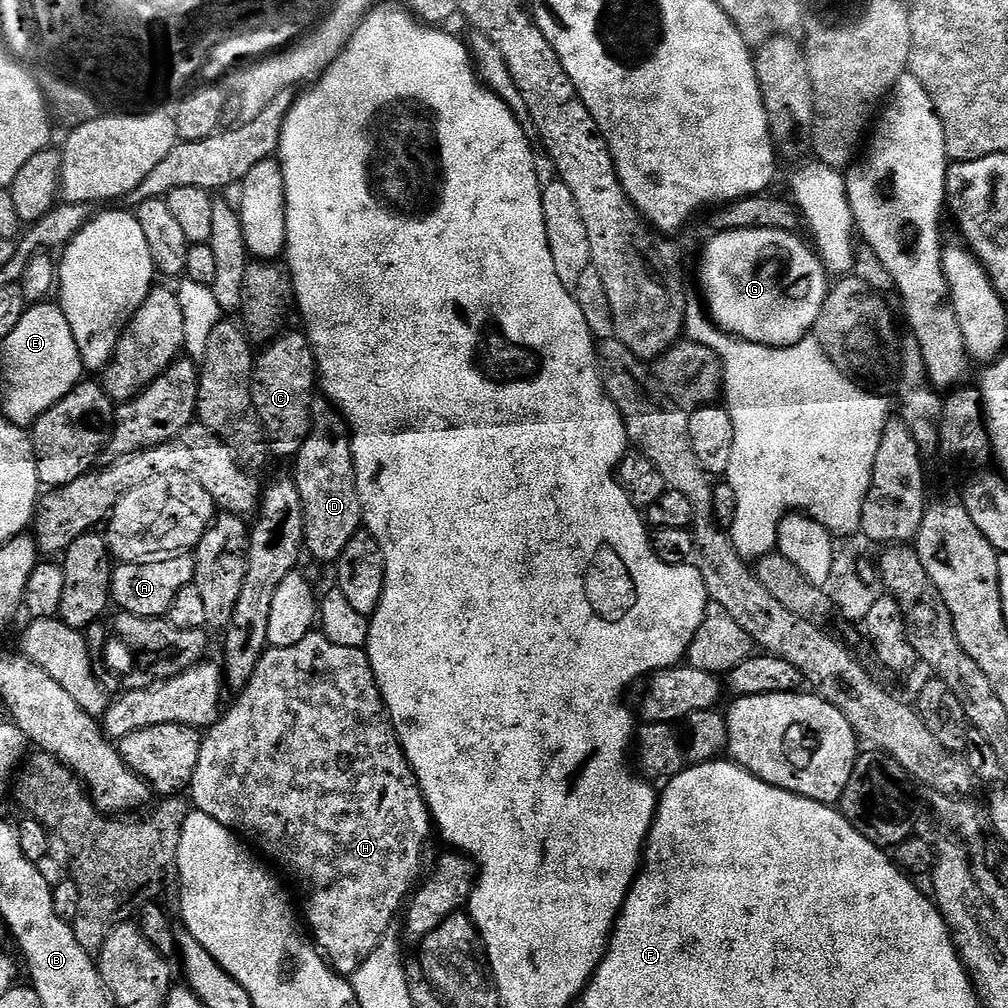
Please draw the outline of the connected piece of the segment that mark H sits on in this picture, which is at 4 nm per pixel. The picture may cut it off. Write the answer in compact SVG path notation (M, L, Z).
M313 630L306 638L302 638L302 642L294 642L294 646L269 647L262 654L250 682L237 696L240 697L237 698L236 705L229 712L227 709L207 729L205 736L208 737L201 742L200 753L197 756L195 753L190 777L190 793L192 792L192 800L196 803L193 804L195 811L214 818L214 822L239 833L249 845L257 844L266 855L276 859L277 866L296 883L296 888L300 891L304 916L312 927L310 936L316 947L327 957L334 971L345 978L351 977L360 968L360 963L380 945L380 941L391 929L388 927L391 926L396 911L398 916L402 905L409 899L417 883L416 875L420 872L420 855L423 854L424 843L428 840L428 828L430 832L428 804L424 801L412 767L408 765L408 759L400 745L400 737L396 735L392 721L384 711L384 700L376 685L367 651L364 648L335 645L319 631Z

